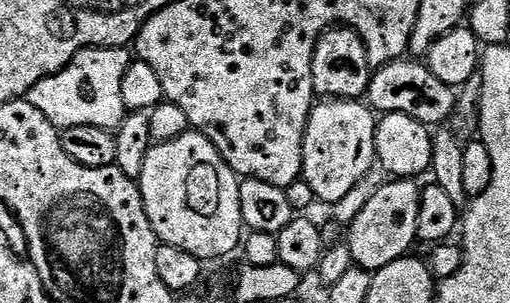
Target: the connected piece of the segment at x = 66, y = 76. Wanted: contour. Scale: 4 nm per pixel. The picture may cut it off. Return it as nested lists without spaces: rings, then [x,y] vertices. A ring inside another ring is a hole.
[[[90,48],[81,50],[73,61],[49,78],[35,83],[27,98],[42,110],[54,126],[98,126],[116,131],[127,117],[123,96],[125,74],[131,65],[130,51],[125,48]]]

